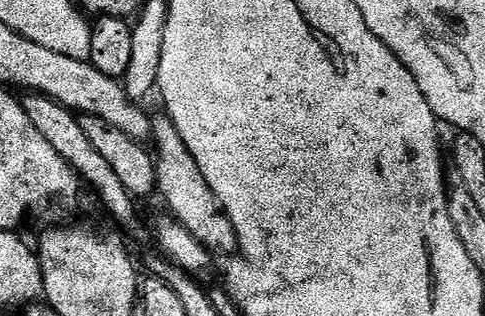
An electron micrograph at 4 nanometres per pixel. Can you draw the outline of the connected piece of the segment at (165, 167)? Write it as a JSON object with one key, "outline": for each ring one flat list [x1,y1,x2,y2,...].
{"outline":[[168,115,160,116,152,118,153,132,151,134,152,144,157,144,155,160,157,162,157,193,159,197,162,197,169,204,169,209,173,212,170,214,176,221,206,249,214,254,221,253,224,249,236,250,237,236,235,235,235,227,231,223,231,219,225,214,225,208,219,203,215,191,211,191,207,179,203,179,203,171,199,171,199,163,195,163,195,155,191,155,187,143,183,141,183,135,179,133,179,127,175,127,172,118]]}

